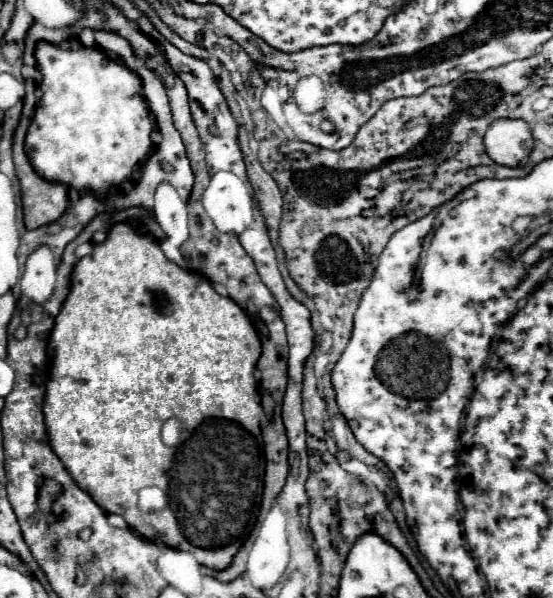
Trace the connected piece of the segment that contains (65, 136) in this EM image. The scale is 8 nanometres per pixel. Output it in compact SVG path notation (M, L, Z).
M38 41L34 57L38 71L42 73L42 99L36 105L36 113L26 133L26 155L36 173L48 181L60 181L76 191L88 189L98 197L104 197L108 189L132 179L134 169L138 169L152 151L152 117L140 93L142 81L120 59L94 47L80 45L78 49L62 49L48 41Z

